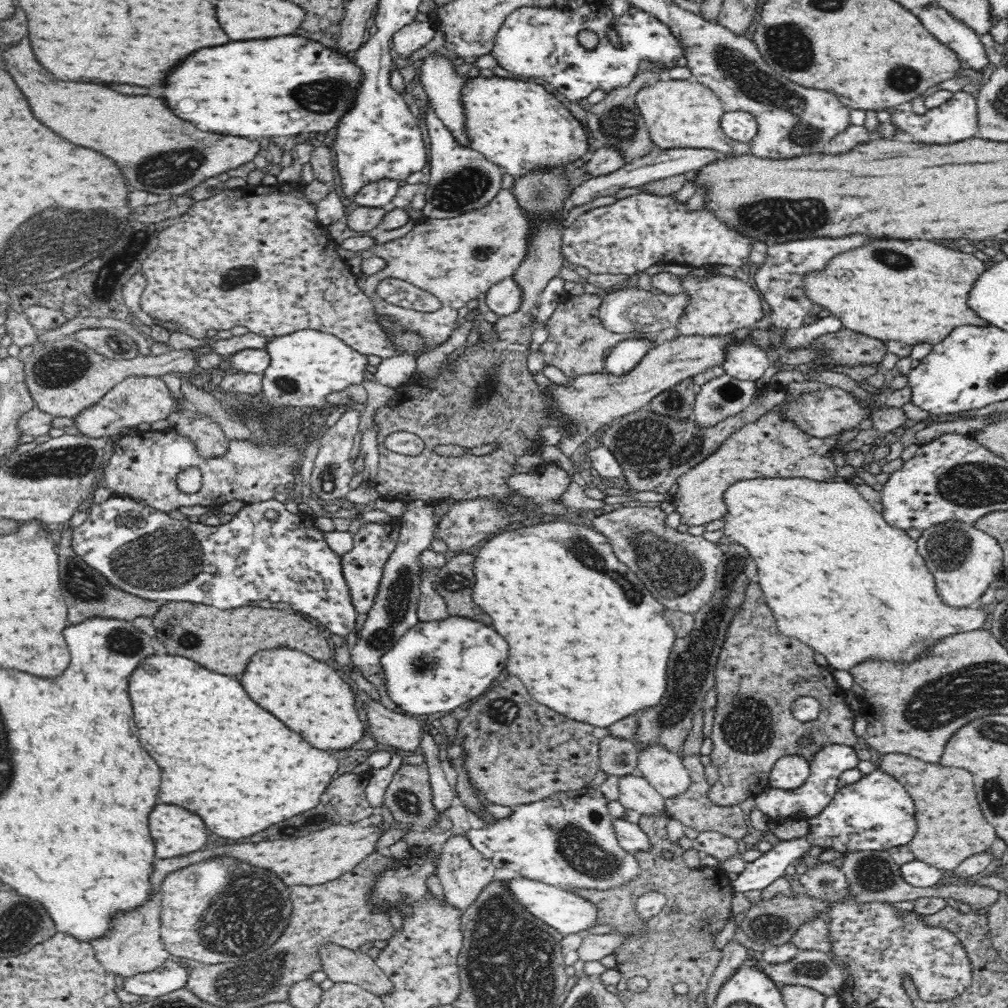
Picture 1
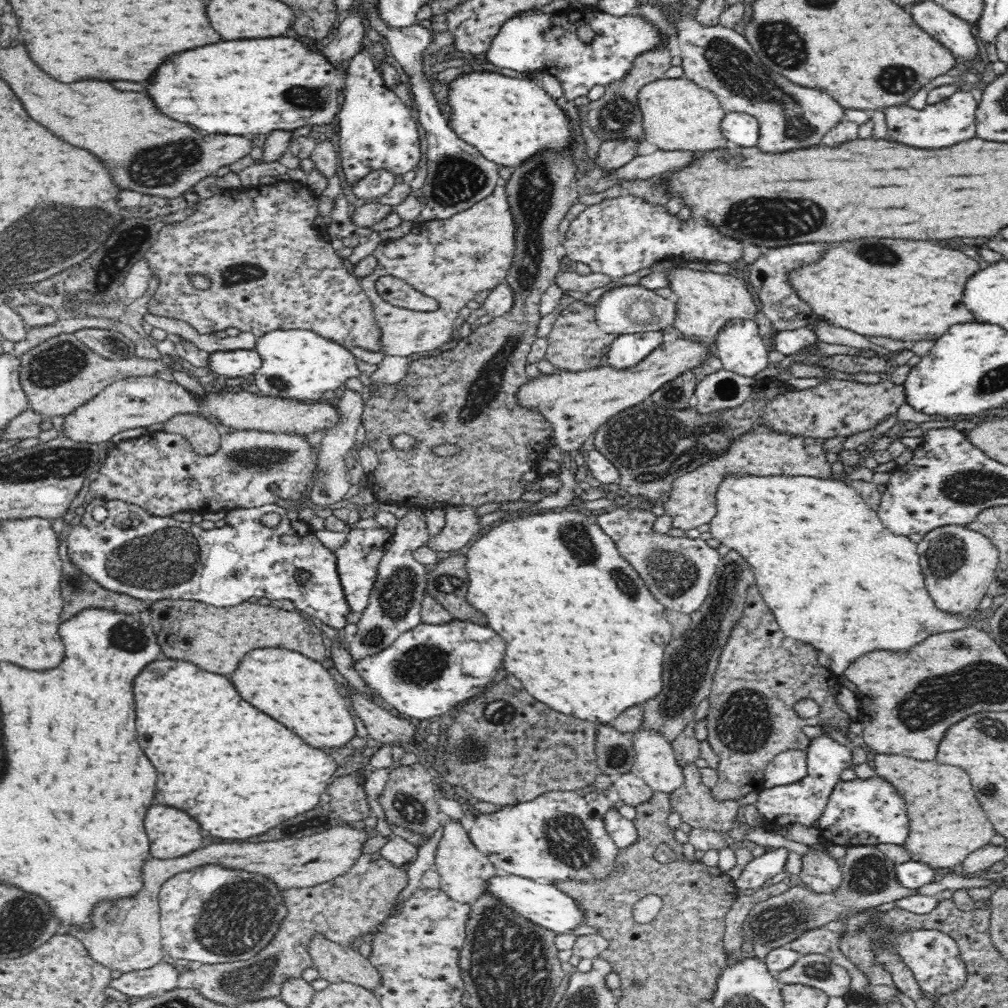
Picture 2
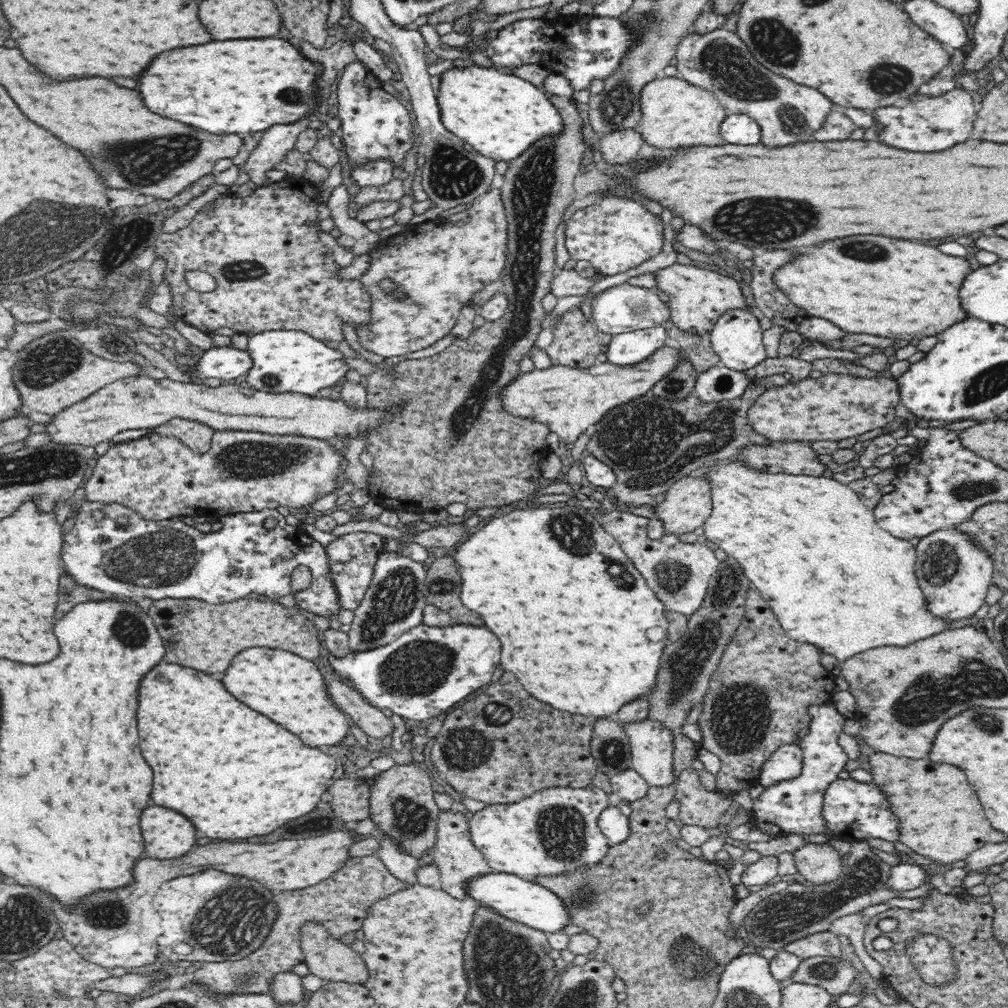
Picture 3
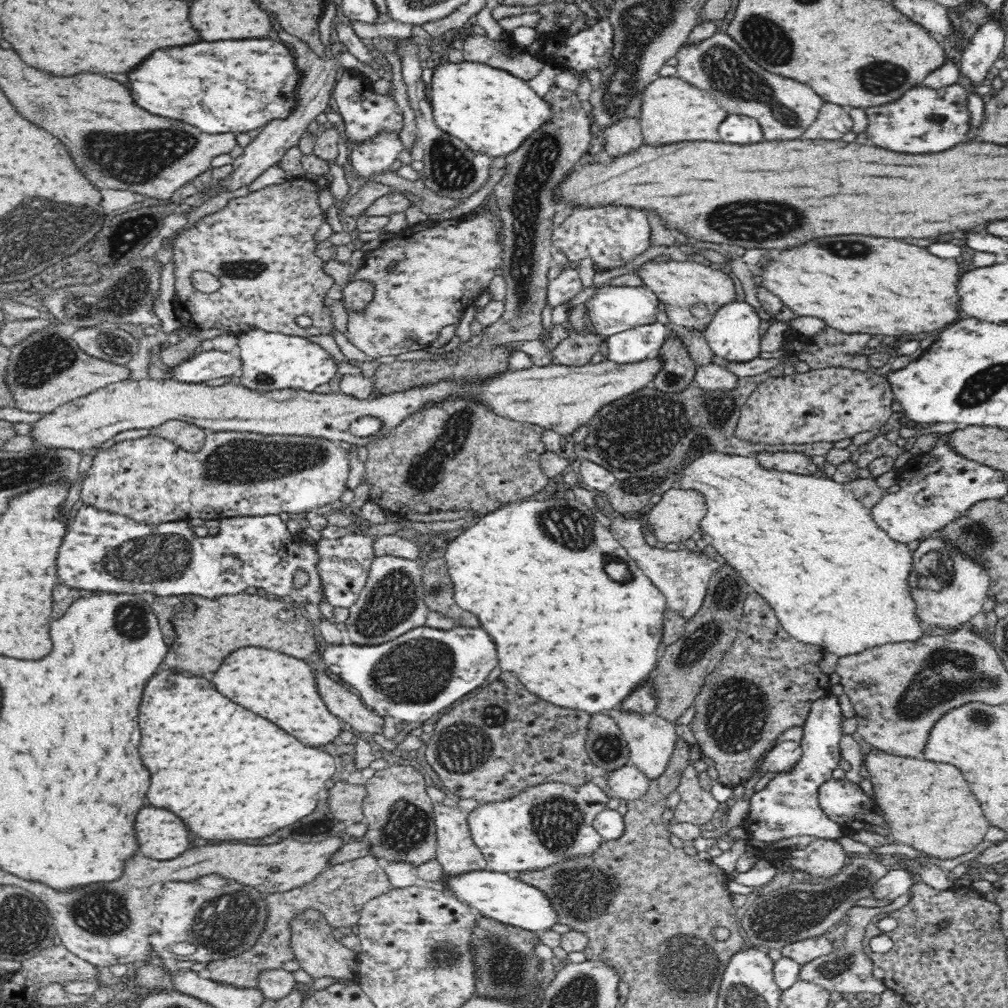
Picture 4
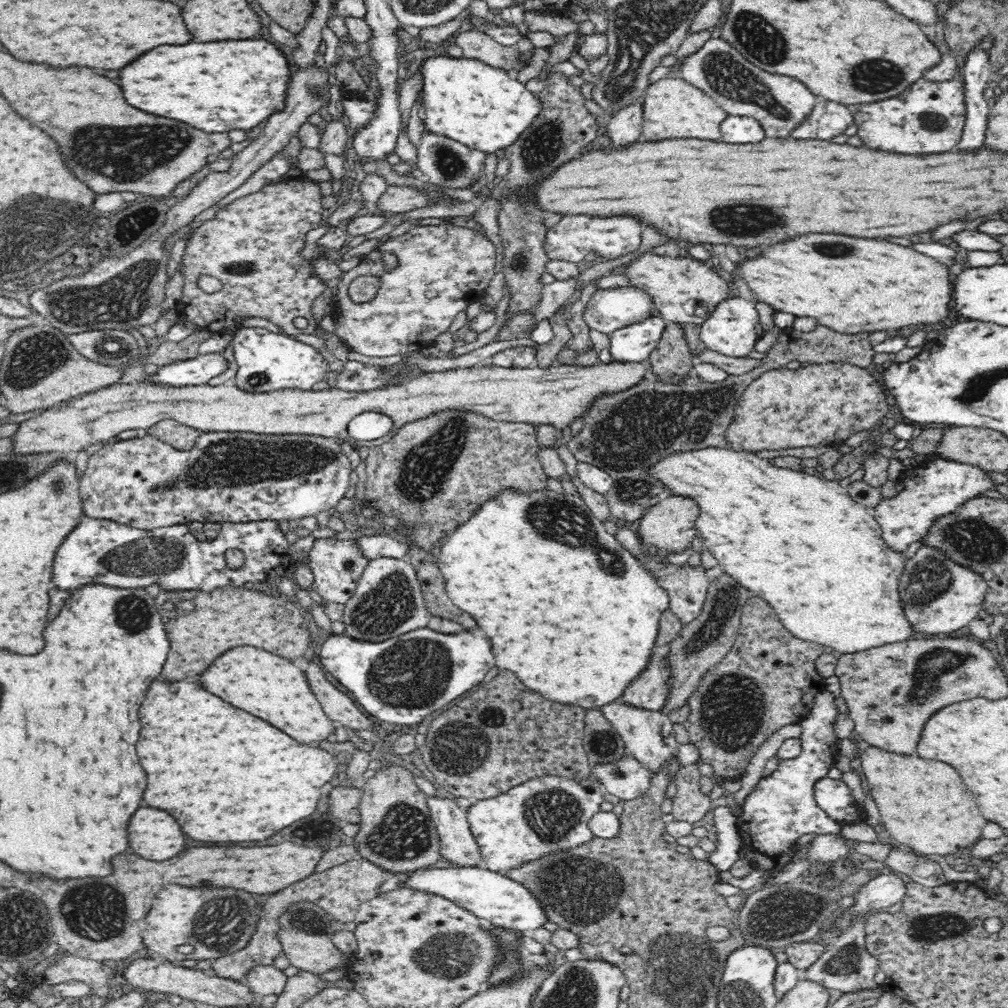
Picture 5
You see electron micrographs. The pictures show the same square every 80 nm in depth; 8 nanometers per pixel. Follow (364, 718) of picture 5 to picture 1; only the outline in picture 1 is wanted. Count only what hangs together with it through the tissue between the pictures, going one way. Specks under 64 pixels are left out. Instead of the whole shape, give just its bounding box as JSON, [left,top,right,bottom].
[362,700,422,751]

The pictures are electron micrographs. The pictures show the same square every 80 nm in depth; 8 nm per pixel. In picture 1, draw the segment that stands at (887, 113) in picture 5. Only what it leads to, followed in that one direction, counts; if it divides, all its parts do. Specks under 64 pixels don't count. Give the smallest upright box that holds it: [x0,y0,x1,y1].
[891,91,978,144]

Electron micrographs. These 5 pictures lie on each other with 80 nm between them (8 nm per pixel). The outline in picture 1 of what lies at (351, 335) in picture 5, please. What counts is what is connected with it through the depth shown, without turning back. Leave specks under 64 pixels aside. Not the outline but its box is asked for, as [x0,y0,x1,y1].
[360,188,535,348]

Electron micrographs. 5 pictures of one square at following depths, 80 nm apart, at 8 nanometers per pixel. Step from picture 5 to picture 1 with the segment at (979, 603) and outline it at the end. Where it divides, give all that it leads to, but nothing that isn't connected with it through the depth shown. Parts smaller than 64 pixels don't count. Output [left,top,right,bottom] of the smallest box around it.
[917,520,1002,608]

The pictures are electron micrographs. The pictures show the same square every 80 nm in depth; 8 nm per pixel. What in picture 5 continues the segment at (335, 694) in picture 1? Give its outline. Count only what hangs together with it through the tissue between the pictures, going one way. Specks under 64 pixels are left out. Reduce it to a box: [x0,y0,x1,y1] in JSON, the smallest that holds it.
[200,646,334,744]

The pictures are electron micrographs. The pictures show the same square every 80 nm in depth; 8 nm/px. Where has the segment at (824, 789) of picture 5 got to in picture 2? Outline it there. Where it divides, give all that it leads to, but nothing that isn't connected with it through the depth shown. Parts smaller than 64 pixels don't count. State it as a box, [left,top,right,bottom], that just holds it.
[816,775,908,847]

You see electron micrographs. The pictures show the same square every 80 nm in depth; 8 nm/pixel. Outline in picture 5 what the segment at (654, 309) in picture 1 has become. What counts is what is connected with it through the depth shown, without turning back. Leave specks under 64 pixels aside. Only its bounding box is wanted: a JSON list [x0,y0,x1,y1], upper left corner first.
[584,288,652,335]

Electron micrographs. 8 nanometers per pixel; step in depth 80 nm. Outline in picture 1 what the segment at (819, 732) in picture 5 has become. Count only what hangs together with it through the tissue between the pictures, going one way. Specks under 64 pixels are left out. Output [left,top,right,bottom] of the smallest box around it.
[755,744,859,823]

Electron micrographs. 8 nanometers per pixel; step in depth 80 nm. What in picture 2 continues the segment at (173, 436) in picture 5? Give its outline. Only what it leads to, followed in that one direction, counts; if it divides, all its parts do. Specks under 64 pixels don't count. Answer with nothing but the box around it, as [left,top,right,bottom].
[162,415,222,456]

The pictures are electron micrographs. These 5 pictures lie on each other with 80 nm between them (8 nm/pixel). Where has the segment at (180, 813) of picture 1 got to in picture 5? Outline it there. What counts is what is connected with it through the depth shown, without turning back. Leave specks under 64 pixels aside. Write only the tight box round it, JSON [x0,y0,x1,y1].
[128,808,186,860]

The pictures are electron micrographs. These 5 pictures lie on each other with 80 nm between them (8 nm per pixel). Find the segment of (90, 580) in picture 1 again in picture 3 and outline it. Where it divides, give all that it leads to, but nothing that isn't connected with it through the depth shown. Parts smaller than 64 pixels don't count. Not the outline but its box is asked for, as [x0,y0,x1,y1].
[56,572,120,620]

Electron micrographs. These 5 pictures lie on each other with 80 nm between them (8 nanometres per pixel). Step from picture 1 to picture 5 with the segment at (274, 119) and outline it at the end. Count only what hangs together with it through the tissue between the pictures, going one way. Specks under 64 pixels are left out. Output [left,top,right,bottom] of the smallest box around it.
[120,40,293,132]

